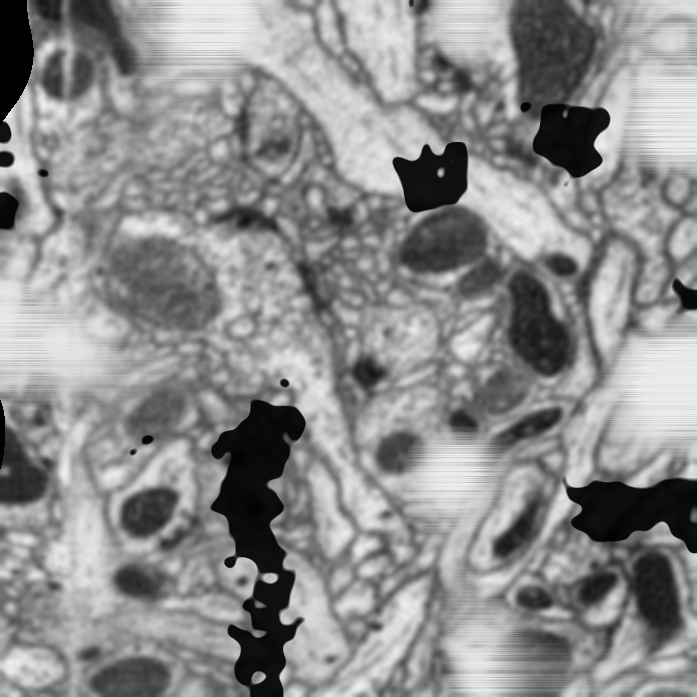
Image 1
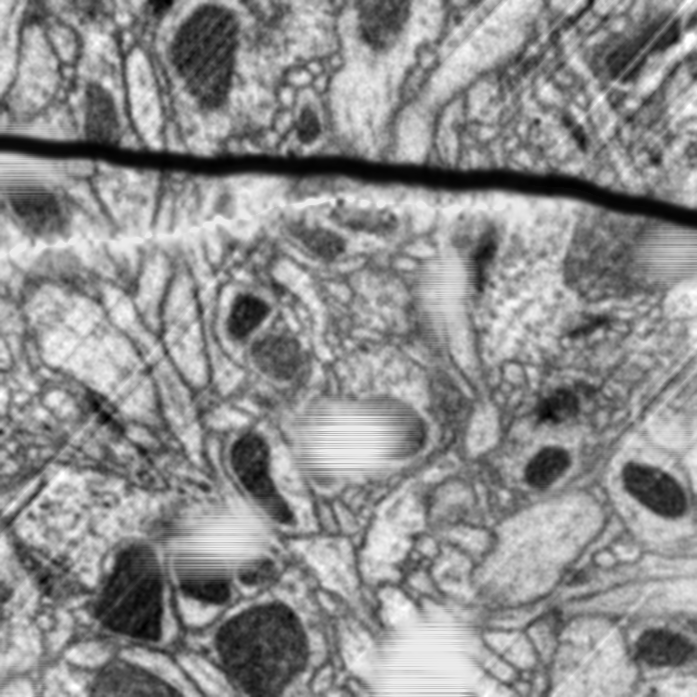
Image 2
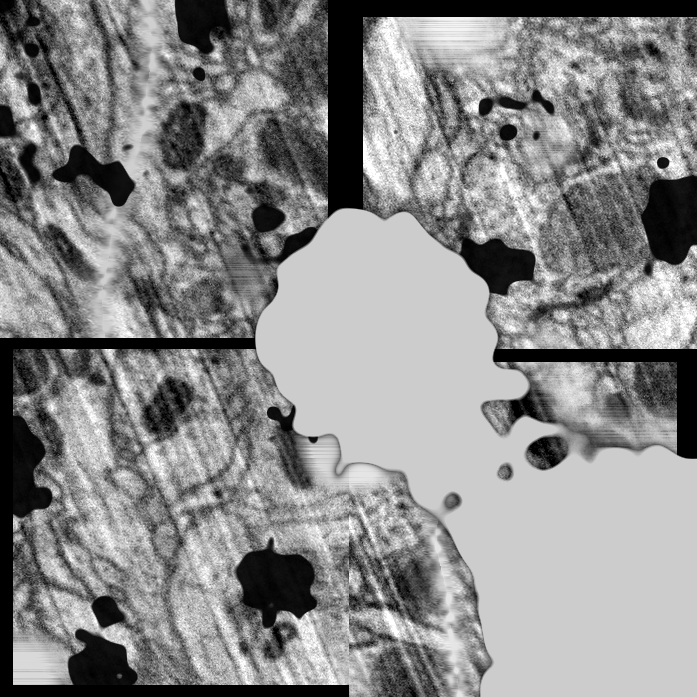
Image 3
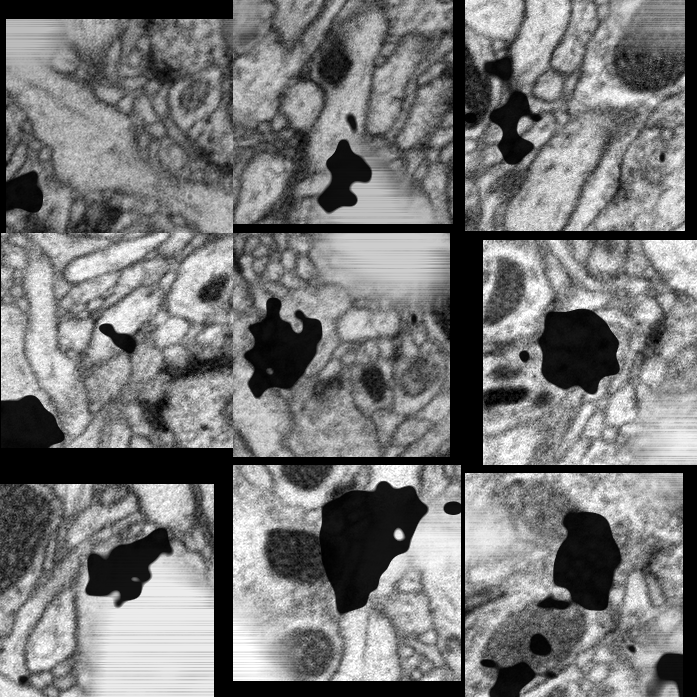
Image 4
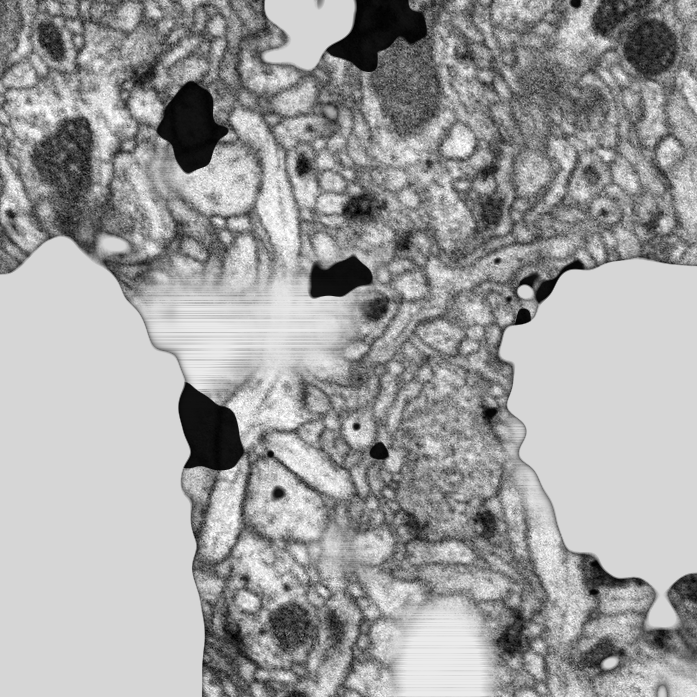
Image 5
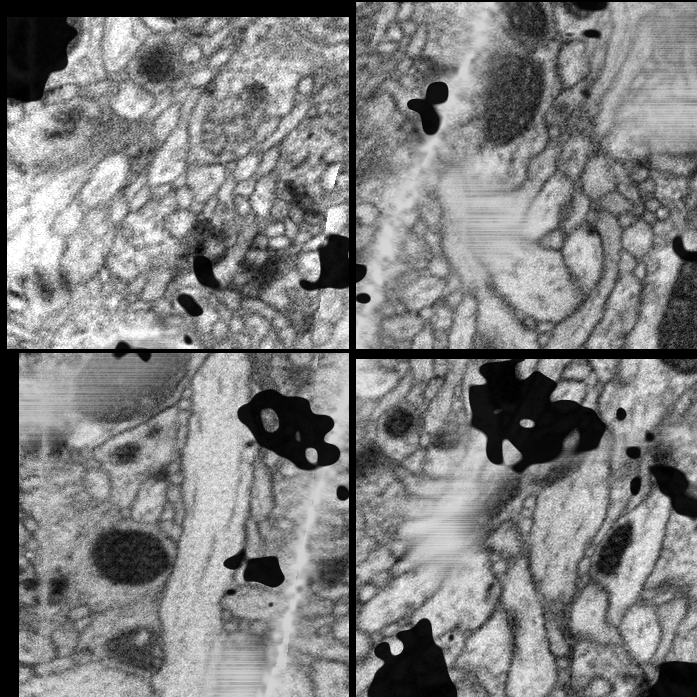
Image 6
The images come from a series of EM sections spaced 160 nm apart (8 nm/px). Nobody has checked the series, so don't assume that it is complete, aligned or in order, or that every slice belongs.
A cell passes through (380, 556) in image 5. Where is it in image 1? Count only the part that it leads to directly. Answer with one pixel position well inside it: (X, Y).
(360, 599)

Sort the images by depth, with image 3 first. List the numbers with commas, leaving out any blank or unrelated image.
3, 2, 1, 4, 6, 5

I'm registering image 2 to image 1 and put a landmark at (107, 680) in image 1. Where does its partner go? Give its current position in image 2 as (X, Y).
(679, 653)

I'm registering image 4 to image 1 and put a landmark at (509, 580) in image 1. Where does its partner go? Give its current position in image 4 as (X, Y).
(202, 318)

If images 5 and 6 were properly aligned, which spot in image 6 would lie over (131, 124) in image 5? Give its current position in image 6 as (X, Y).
(651, 245)

